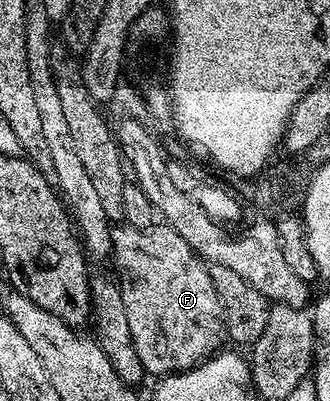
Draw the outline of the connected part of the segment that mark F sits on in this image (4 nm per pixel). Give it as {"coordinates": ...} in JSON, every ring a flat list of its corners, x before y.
{"coordinates":[[120,223,112,229,112,252,110,256,111,263,116,264,116,269,120,272,118,276,118,284,120,286,120,295,127,310,127,320,130,322,132,333,135,334,136,345,138,351,138,359,144,365,147,374,160,373,156,375,167,375,170,373,184,373,188,369,195,369,198,365,203,365,208,358,214,353,221,352,222,346,226,341,226,330,224,328,224,308,218,297,218,291,214,287,214,279,212,278,212,270,206,264,203,257,198,256,190,247,190,243,186,243,186,239,182,239,182,235,178,235,178,231,174,231,166,223,153,223,148,229,136,229,127,223]]}

